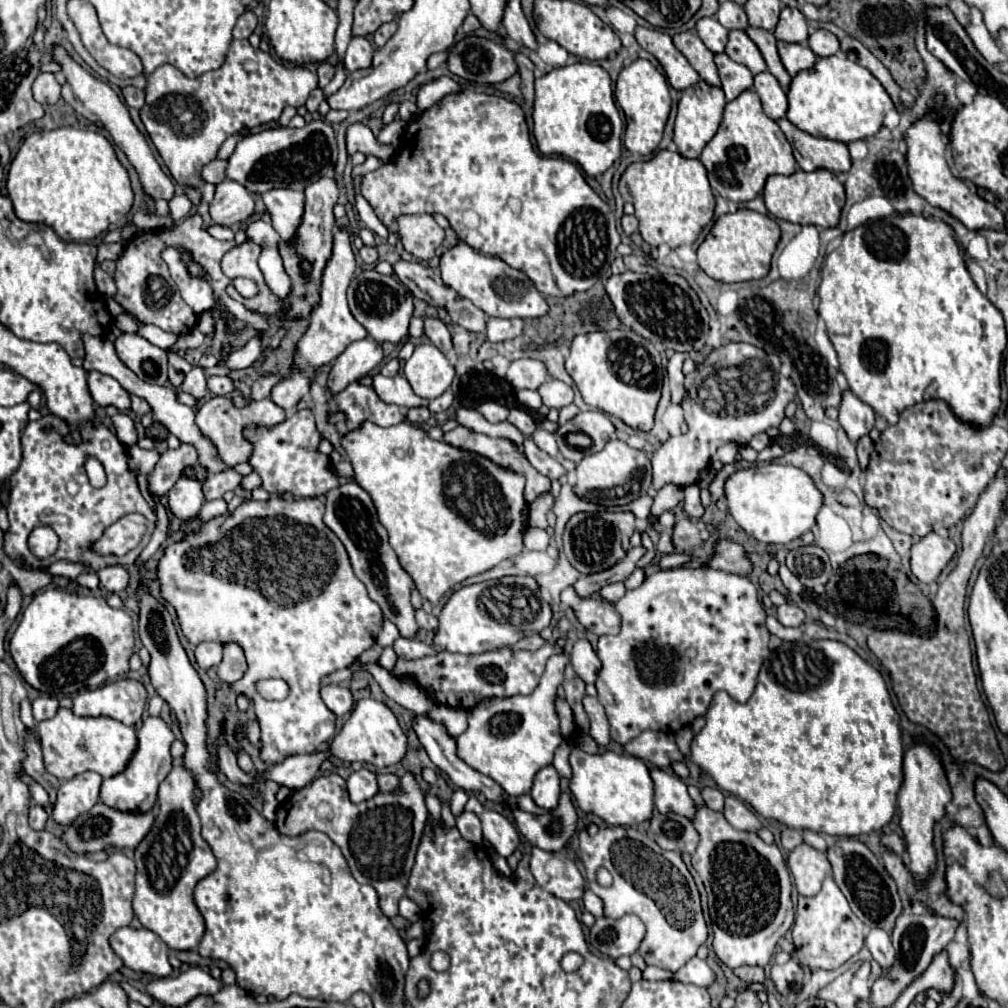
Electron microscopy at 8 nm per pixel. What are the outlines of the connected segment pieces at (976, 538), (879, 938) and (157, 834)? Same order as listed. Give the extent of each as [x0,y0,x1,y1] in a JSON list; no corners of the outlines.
[[867,469,1007,771],[865,929,895,971],[133,765,217,951]]

